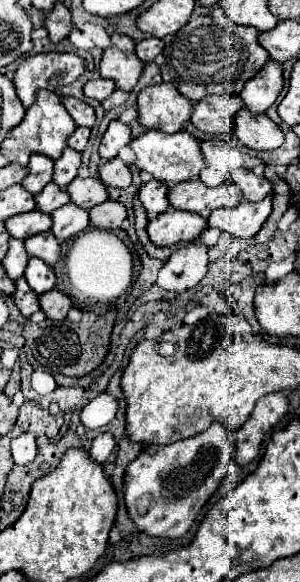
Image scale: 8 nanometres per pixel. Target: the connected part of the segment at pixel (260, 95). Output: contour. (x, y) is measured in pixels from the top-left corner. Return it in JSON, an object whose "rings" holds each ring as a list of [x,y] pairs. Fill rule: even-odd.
{"rings":[[[266,62],[264,70],[256,74],[256,78],[250,78],[244,90],[240,92],[246,108],[252,114],[264,114],[282,92],[284,78],[282,78],[282,66],[278,62]]]}

